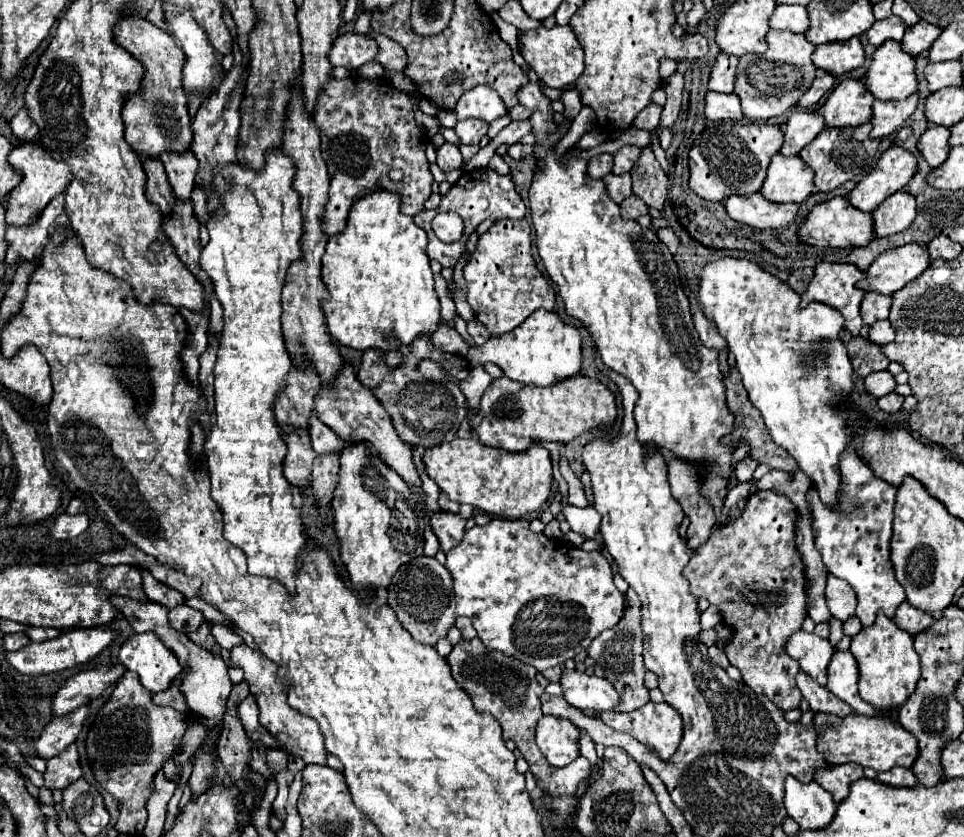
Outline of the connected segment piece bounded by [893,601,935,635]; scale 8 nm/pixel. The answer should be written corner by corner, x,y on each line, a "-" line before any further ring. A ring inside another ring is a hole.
903,601
899,605
899,611
897,611
893,621
897,623
899,629
907,631
909,635
917,635
919,631
925,631
927,627
931,627
935,623
935,619
931,615
927,615
925,611
919,611
919,609
911,607
911,605
907,605
907,601

